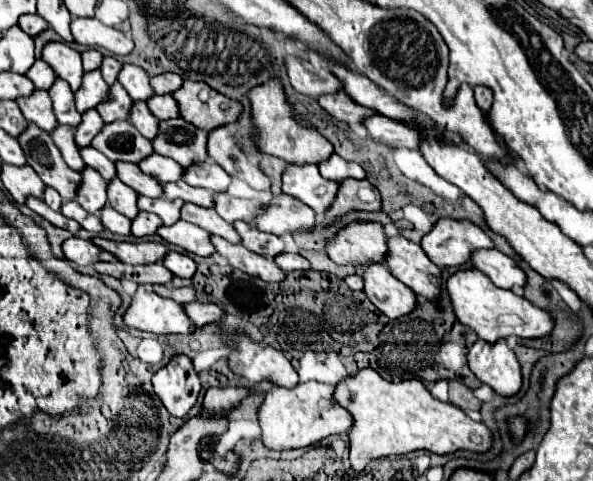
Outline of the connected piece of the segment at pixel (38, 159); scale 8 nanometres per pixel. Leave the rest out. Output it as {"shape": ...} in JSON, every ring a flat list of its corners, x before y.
{"shape":[[29,123,27,129,17,137,17,141,23,147,27,165,35,169,35,173,43,179,43,183,57,189,63,201,75,199,79,173,67,167,67,163,63,163,59,149,51,141,51,135,35,127,35,123]]}

